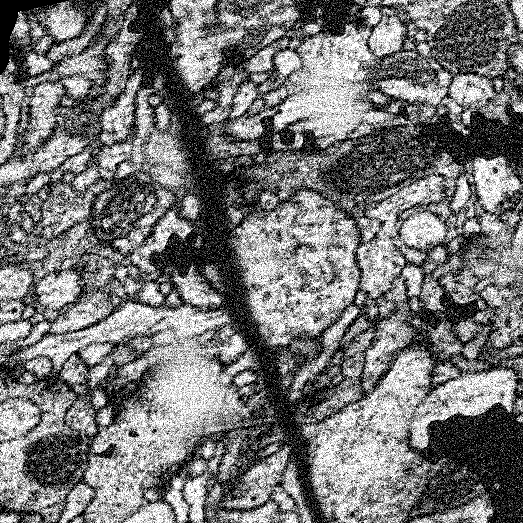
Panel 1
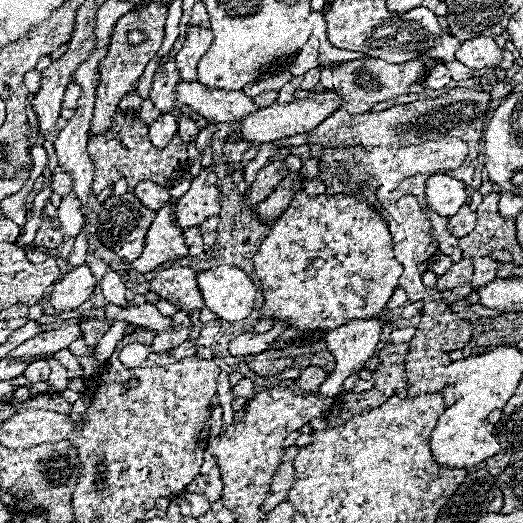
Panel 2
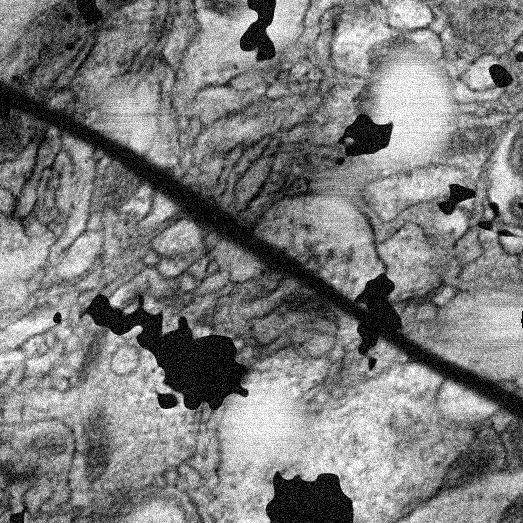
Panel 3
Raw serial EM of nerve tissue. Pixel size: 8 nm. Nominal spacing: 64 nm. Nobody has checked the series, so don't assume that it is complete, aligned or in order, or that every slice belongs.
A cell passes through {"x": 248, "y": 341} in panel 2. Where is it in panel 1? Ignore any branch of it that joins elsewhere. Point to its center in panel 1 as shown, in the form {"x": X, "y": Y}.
{"x": 234, "y": 347}

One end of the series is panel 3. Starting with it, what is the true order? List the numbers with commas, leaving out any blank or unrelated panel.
3, 2, 1

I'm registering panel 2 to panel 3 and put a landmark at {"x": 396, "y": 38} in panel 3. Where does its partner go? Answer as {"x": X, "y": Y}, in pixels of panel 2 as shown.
{"x": 392, "y": 13}

